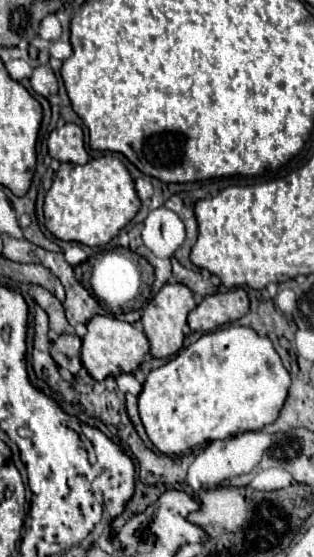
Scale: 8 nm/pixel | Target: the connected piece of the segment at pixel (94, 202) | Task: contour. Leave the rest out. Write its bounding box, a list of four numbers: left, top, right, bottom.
[44,157,140,247]

